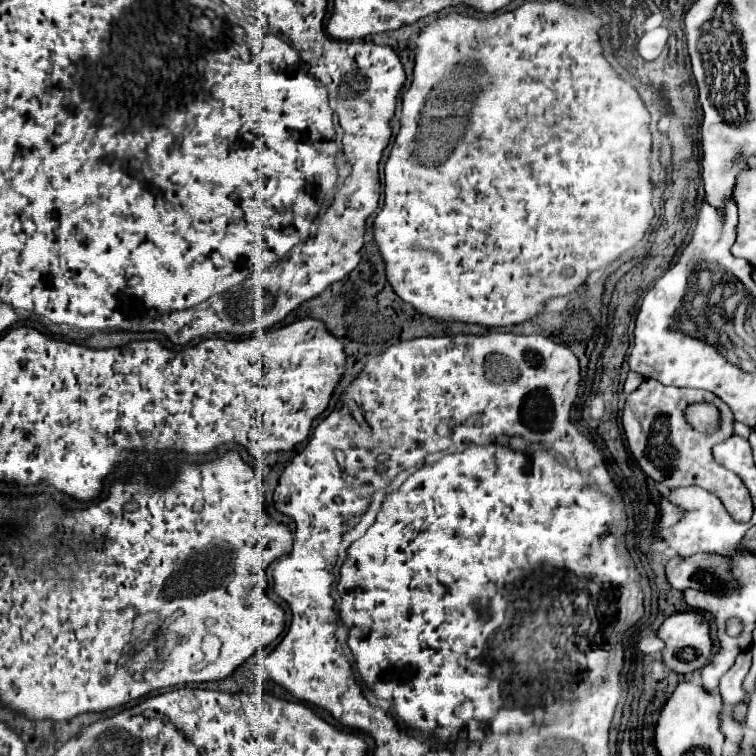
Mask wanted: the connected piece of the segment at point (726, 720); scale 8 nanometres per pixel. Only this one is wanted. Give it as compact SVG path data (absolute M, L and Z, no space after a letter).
M729 712L721 714L721 728L725 732L726 741L733 742L739 748L743 740L743 728L733 720L733 716Z

